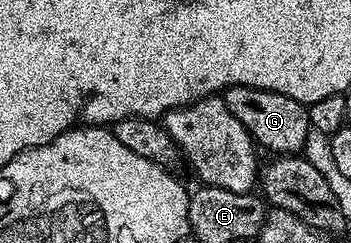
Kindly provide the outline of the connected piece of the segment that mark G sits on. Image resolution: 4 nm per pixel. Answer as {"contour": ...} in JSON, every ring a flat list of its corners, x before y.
{"contour":[[233,86,224,90,221,95,225,106,229,106,229,111,233,113,233,118,237,118,241,126,245,126,252,141,260,149,268,148,271,154,280,156,302,153,307,136,313,130,307,113,308,105,297,102,297,98,289,98,273,90,261,90,249,86]]}

